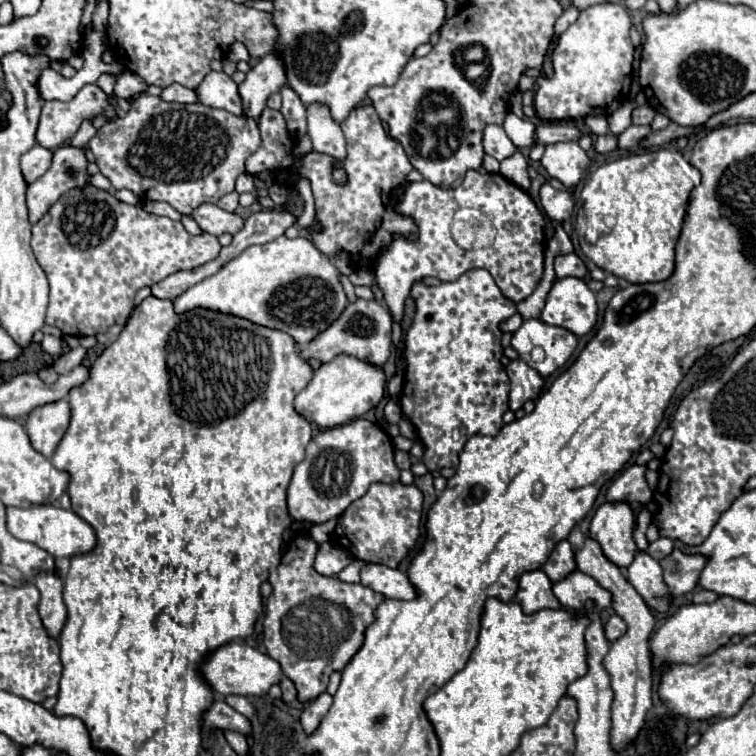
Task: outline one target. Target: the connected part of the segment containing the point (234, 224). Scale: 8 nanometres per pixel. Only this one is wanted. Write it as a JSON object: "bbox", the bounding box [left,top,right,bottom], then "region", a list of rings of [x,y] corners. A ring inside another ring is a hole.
{"bbox":[190,203,244,237],"region":[[[204,203],[202,207],[196,207],[190,215],[202,231],[220,237],[222,233],[238,233],[244,227],[244,219],[236,213],[228,213],[224,209],[220,209],[218,205],[210,205]]]}

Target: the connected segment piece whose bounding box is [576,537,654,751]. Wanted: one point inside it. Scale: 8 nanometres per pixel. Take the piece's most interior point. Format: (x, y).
(628, 663)

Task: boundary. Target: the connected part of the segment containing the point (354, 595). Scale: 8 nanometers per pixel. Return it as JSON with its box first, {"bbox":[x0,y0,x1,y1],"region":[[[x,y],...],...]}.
{"bbox":[264,533,384,701],"region":[[[298,533],[286,553],[282,555],[282,563],[270,569],[270,585],[272,595],[266,601],[266,619],[264,619],[264,645],[268,655],[282,665],[286,677],[290,677],[298,689],[300,701],[312,701],[322,691],[326,691],[328,677],[332,671],[344,669],[352,655],[364,643],[364,629],[374,621],[374,609],[384,599],[380,593],[374,593],[360,583],[344,583],[338,577],[318,575],[314,571],[314,559],[318,553],[318,543],[310,537],[310,533]]]}

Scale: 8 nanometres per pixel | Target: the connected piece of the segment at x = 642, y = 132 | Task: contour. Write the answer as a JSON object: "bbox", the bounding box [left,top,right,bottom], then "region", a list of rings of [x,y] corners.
{"bbox":[618,124,651,150],"region":[[[631,124],[625,131],[618,135],[618,149],[631,150],[651,132],[650,125],[637,126]]]}

